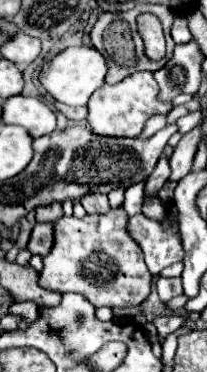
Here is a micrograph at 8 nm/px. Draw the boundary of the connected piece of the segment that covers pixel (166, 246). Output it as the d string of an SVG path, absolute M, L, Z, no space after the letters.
M171 204L161 221L145 215L133 215L129 219L129 235L145 253L145 263L151 275L159 275L161 269L183 261L183 241L179 231L178 212Z

